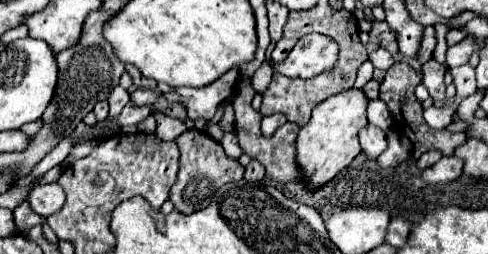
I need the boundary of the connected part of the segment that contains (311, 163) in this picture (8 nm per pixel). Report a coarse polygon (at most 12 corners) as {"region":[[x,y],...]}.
{"region":[[370,98],[320,102],[296,140],[306,184],[330,182],[360,154]]}

